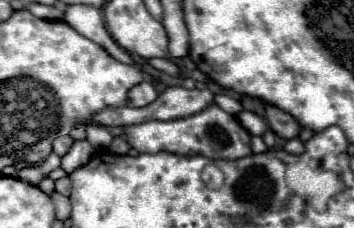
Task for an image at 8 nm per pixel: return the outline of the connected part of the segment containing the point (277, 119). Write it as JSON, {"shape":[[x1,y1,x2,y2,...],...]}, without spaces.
{"shape":[[264,105,266,109,266,121,270,125,270,129,284,139,296,139,300,133,300,125,296,123,296,119,284,111,280,111,274,105]]}

